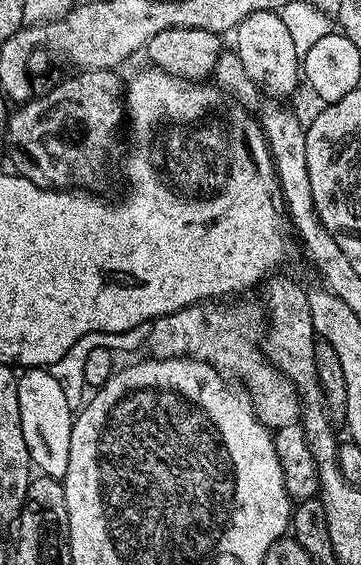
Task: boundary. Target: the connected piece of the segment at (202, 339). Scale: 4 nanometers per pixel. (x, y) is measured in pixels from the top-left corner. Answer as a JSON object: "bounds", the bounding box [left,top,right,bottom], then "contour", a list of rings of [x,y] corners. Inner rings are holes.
{"bounds":[145,303,301,429],"contour":[[[256,303],[229,307],[192,305],[168,315],[160,315],[153,322],[145,347],[151,350],[148,352],[156,359],[200,359],[232,380],[244,379],[251,410],[269,429],[274,429],[300,422],[301,400],[293,381],[289,381],[289,377],[285,377],[265,357],[261,346],[265,339],[265,311]]]}

